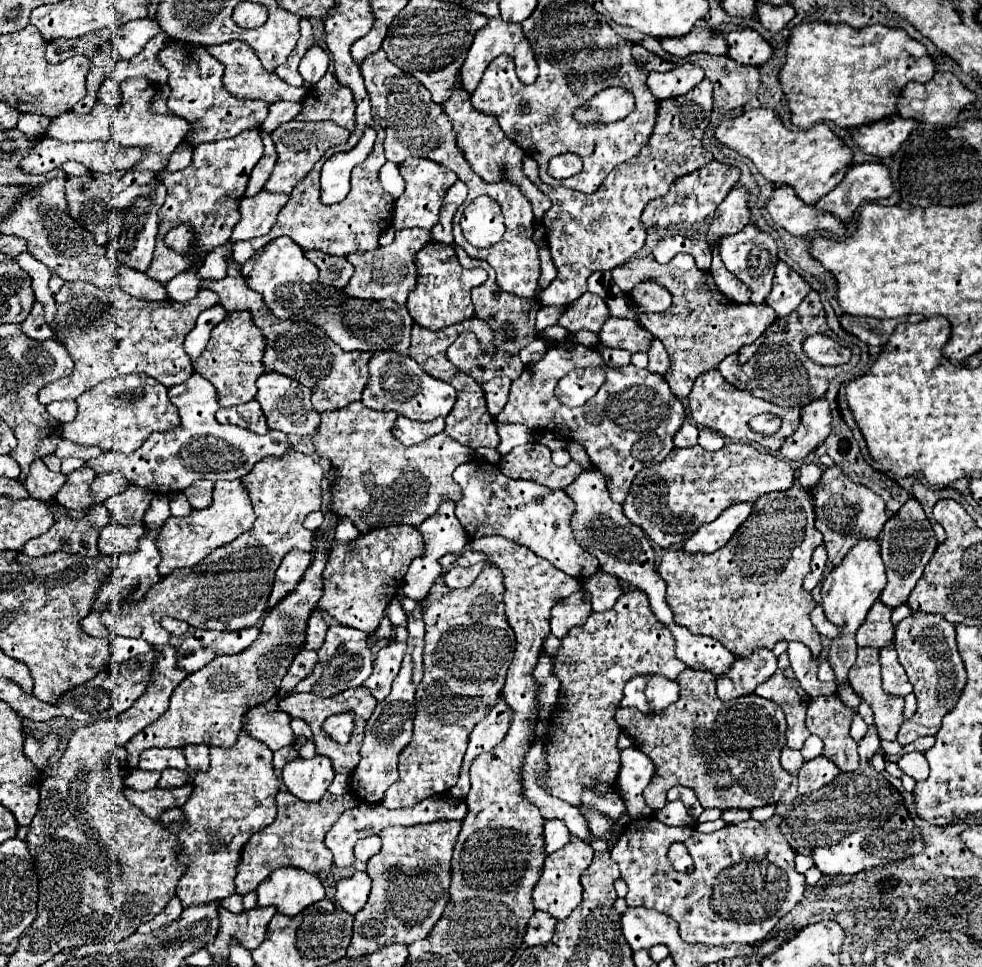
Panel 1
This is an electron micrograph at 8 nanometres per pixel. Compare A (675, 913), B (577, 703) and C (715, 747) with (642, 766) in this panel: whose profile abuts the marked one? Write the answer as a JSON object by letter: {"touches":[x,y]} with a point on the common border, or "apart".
{"A":{"touches":[641,818]},"B":{"touches":[618,771]},"C":{"touches":[651,776]}}

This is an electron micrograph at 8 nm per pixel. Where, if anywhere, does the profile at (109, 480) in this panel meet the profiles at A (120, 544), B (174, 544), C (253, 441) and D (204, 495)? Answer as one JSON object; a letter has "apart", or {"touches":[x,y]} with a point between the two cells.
{"A":"apart","B":"apart","C":{"touches":[115,471]},"D":"apart"}

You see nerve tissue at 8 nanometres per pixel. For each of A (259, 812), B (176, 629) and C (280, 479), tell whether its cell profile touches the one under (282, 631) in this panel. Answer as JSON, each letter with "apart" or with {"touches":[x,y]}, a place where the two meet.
{"A":{"touches":[228,745]},"B":"apart","C":{"touches":[313,543]}}

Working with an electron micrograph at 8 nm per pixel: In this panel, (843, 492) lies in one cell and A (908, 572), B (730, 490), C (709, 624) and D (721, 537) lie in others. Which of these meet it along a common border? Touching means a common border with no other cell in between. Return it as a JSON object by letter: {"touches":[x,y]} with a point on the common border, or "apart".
{"A":{"touches":[882,527]},"B":"apart","C":{"touches":[815,515]},"D":"apart"}

